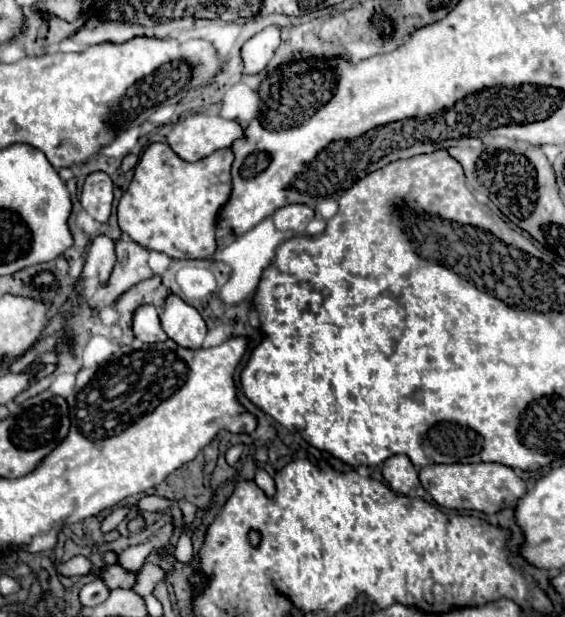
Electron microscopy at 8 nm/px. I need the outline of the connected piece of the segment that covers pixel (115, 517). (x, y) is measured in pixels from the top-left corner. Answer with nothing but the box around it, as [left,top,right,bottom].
[101,508,127,534]

